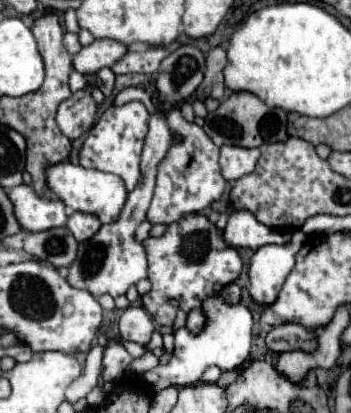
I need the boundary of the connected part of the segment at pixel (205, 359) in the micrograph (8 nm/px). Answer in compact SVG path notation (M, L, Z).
M215 295L205 299L203 303L205 313L205 327L199 333L181 327L175 331L175 355L169 363L157 365L155 369L143 375L143 383L147 383L153 391L161 391L165 387L185 387L193 385L201 379L203 371L211 365L217 365L221 371L237 369L251 351L251 329L253 329L253 315L243 303L229 303L225 297Z

